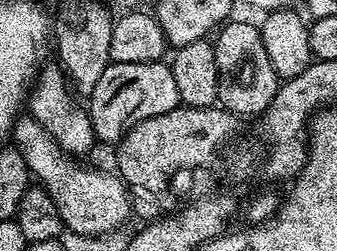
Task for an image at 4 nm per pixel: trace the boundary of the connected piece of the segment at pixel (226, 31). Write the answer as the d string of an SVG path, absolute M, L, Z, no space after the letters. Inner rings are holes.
M234 20L224 23L213 40L219 75L218 103L240 118L258 117L273 102L281 81L273 70L273 62L269 62L269 54L265 54L265 42L261 42L259 24Z

